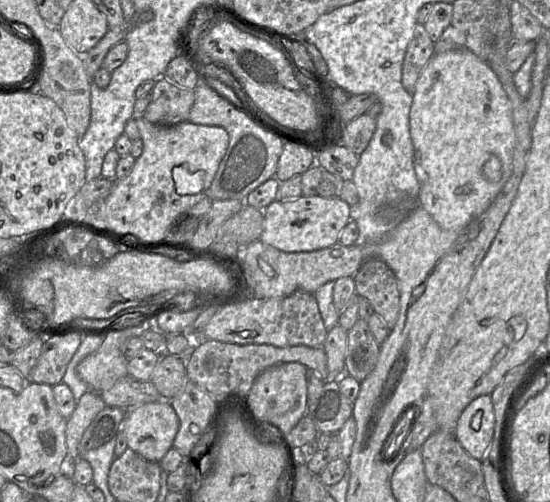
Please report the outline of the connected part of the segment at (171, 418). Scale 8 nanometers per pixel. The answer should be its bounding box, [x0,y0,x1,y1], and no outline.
[118,400,179,463]

